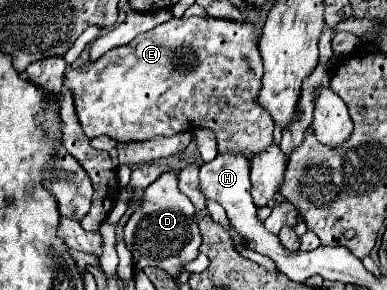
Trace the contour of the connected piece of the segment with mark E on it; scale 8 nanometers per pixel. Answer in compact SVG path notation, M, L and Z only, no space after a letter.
M192 16L172 18L138 34L130 44L108 50L100 60L68 70L64 88L72 92L80 126L90 140L108 136L118 142L134 142L154 136L174 136L194 128L210 128L216 134L218 152L234 150L252 158L258 150L270 146L274 130L270 114L258 104L262 74L262 58L252 24Z

